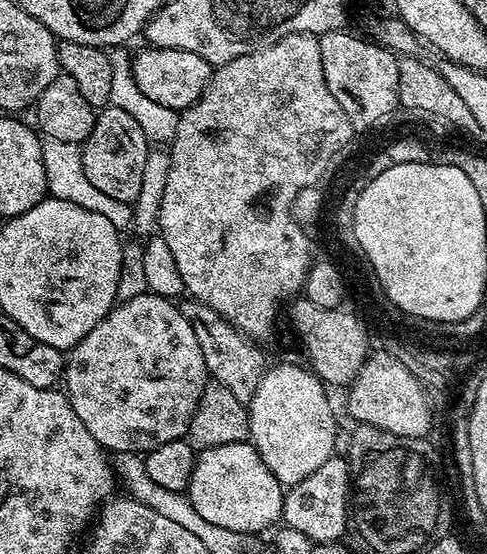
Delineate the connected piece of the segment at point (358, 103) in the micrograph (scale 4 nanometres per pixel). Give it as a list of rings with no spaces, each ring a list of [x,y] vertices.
[[[347,29],[330,30],[319,35],[322,72],[326,76],[326,88],[334,92],[334,100],[342,104],[342,112],[357,131],[391,116],[400,106],[398,96],[398,72],[400,58],[393,51],[375,40],[367,42]]]

